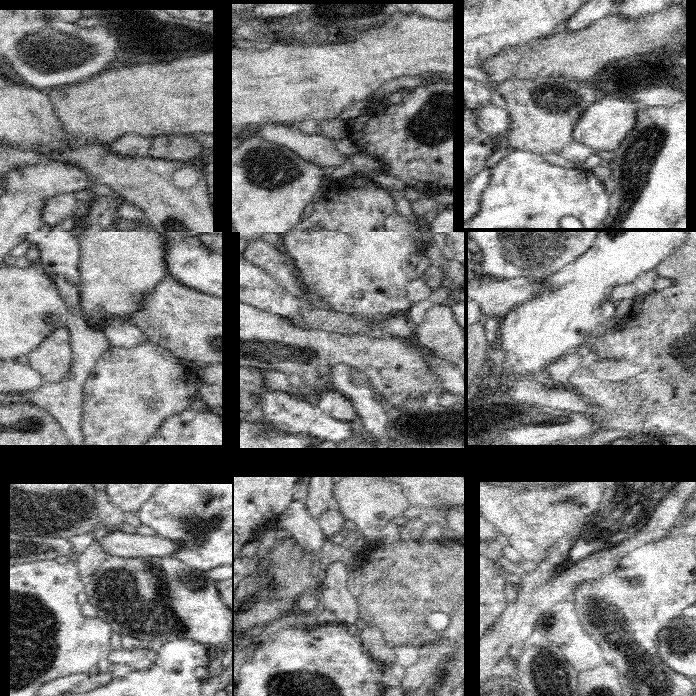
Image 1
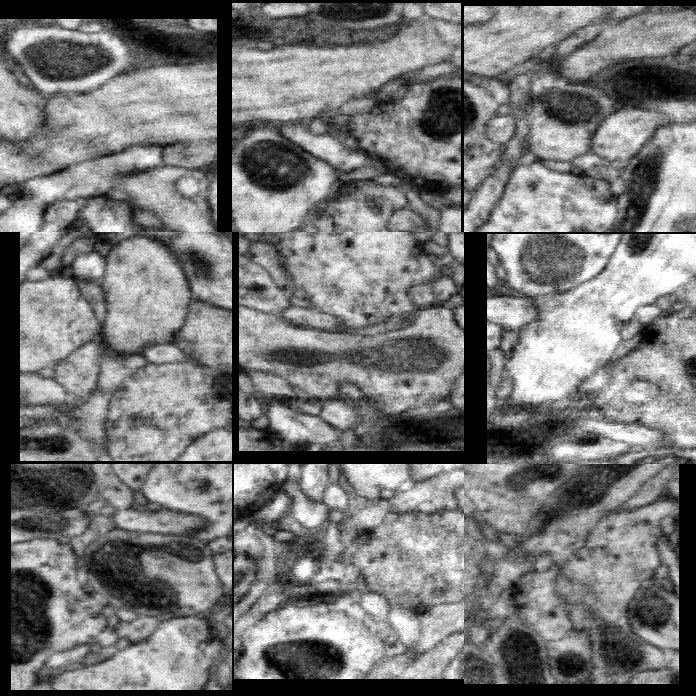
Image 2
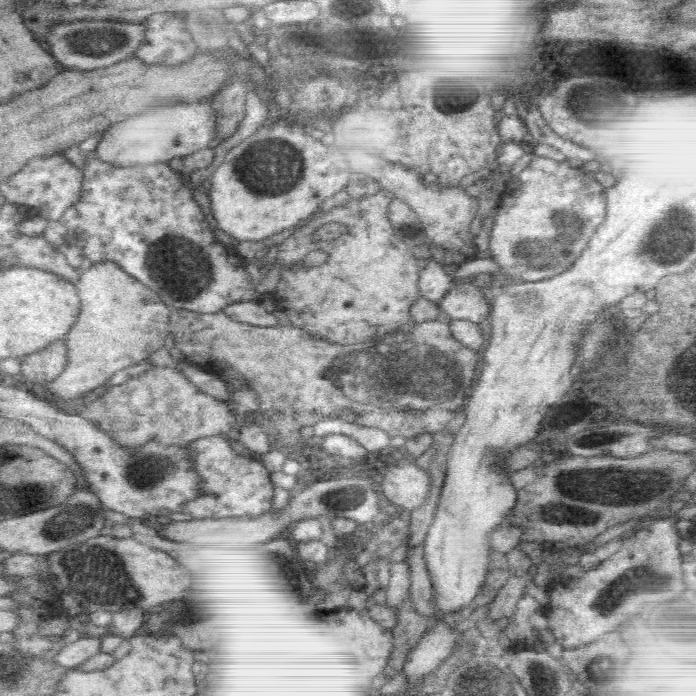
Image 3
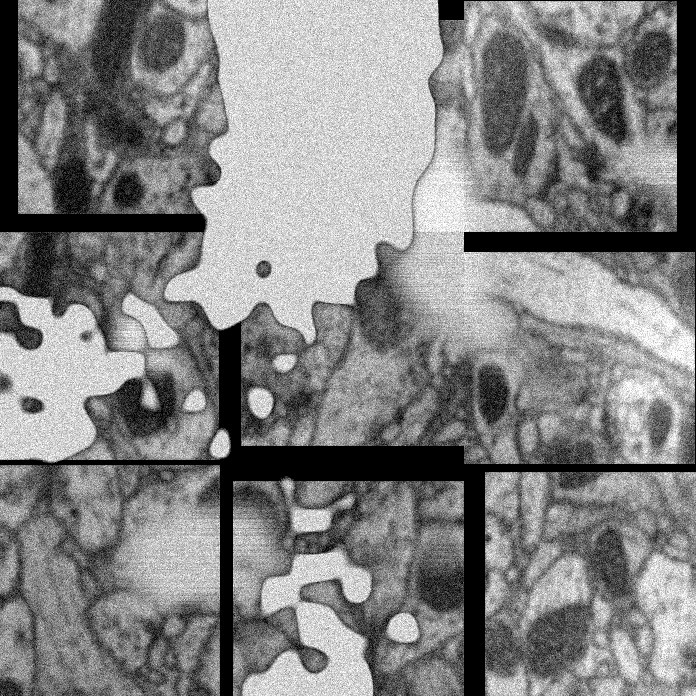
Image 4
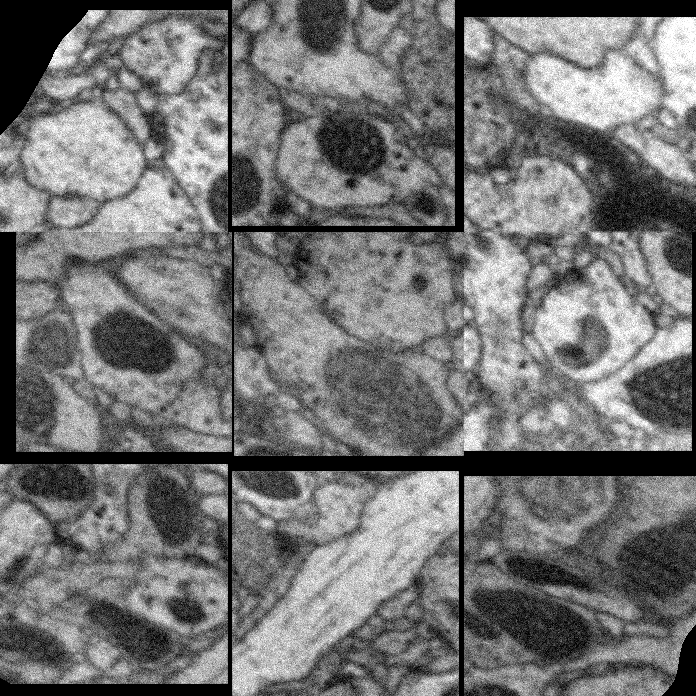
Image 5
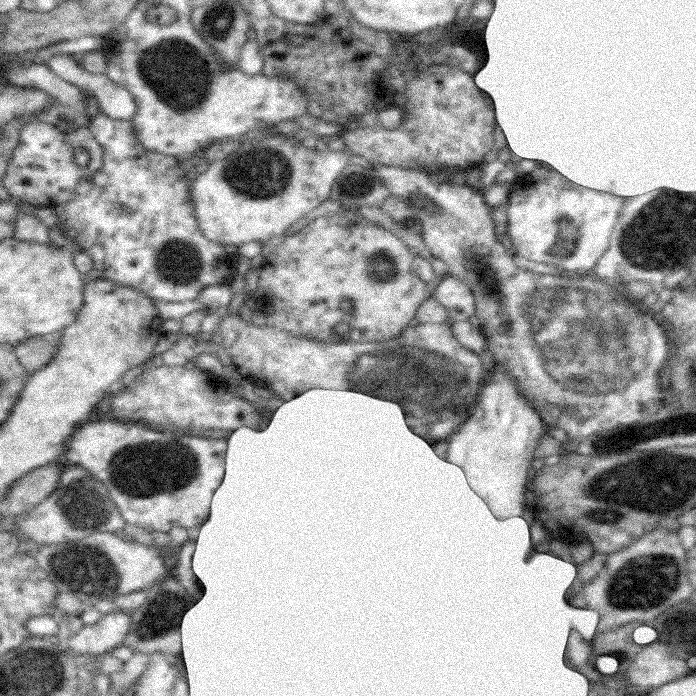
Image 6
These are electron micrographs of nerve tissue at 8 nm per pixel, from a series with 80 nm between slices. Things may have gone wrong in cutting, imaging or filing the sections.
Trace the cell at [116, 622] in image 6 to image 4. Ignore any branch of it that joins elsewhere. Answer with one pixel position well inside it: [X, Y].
[625, 650]

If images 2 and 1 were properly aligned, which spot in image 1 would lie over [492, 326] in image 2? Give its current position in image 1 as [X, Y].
[473, 305]

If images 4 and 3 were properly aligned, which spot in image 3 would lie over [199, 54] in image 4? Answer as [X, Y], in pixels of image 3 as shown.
[597, 144]

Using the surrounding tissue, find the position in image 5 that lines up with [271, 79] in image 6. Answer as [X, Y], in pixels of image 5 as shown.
[404, 70]

